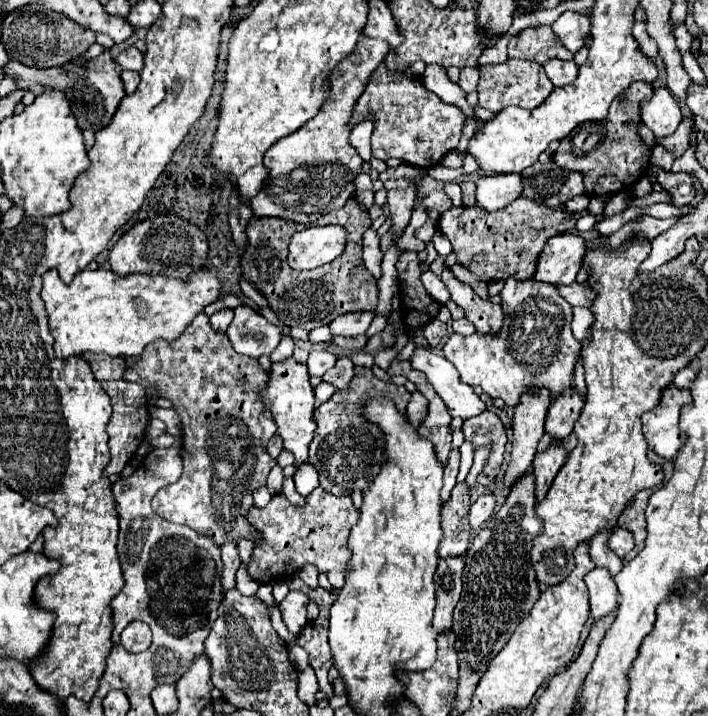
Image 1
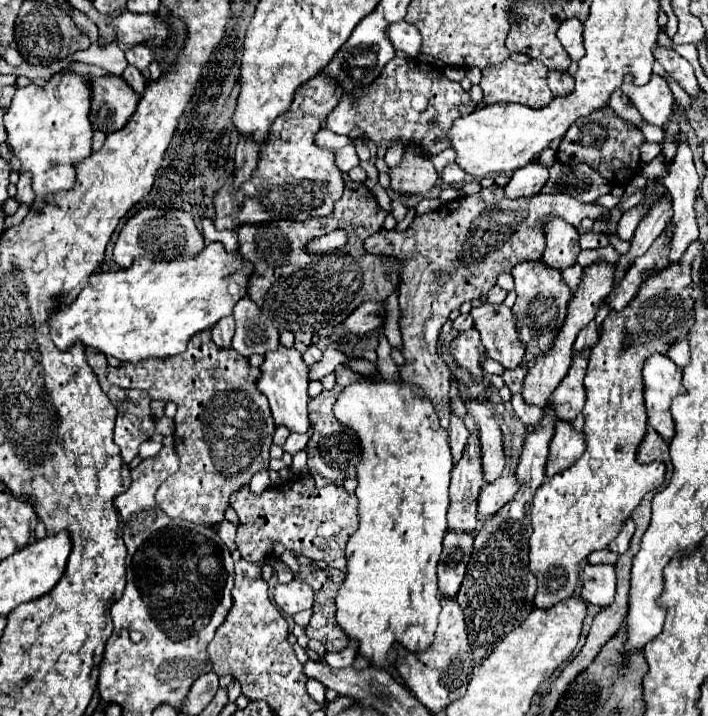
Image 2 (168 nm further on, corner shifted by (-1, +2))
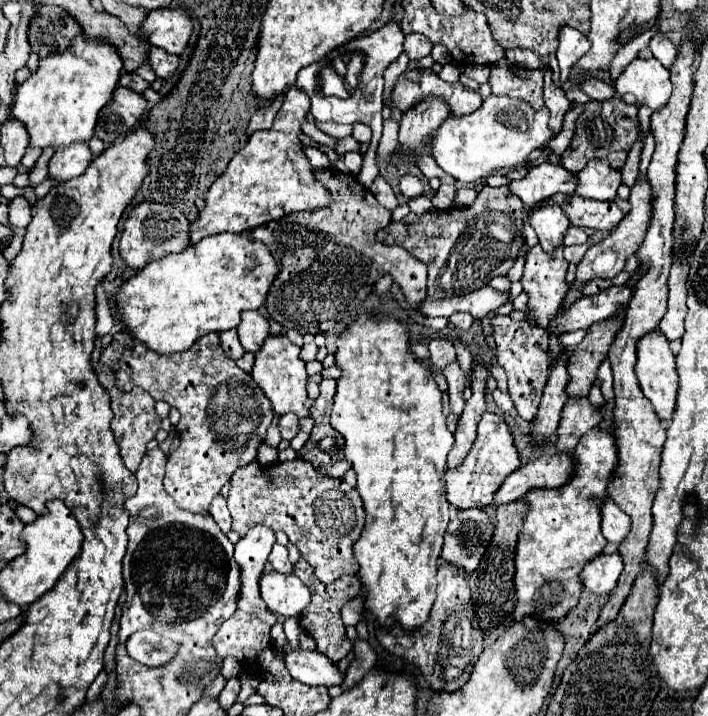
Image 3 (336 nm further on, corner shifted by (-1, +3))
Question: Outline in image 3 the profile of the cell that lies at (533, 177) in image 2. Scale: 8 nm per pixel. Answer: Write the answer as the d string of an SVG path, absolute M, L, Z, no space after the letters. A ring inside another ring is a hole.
M543 162L539 166L533 166L525 178L515 180L509 184L511 192L523 200L529 208L545 200L553 194L573 194L575 192L575 178L571 172L563 170L559 164L549 164Z

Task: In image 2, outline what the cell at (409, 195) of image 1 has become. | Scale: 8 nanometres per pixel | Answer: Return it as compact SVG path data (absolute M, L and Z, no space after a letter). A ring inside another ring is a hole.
M405 149L401 163L389 169L389 177L391 189L399 193L427 193L437 181L437 171L429 157L415 153L415 149Z

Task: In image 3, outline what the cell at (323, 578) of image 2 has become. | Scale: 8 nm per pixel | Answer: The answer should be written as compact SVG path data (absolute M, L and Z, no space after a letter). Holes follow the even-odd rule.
M299 558L299 562L295 564L295 570L293 570L295 576L299 576L303 580L303 584L307 584L307 588L311 588L311 594L313 594L313 600L309 604L309 608L303 610L303 616L299 618L299 624L301 628L313 636L317 640L317 650L323 652L325 656L329 656L331 660L339 662L341 658L345 658L349 654L349 650L353 648L349 638L345 636L345 626L343 626L343 620L341 620L341 608L343 604L347 604L351 598L357 596L361 584L357 580L357 576L341 576L339 580L331 582L331 584L323 584L321 580L317 580L317 576L313 574L313 568L311 564L307 564L307 560Z

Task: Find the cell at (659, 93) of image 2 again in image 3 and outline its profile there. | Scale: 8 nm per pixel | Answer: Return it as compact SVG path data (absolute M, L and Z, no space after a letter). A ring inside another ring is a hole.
M637 58L615 80L615 88L619 94L633 94L637 104L649 106L653 112L657 112L669 102L671 96L669 70L655 58Z

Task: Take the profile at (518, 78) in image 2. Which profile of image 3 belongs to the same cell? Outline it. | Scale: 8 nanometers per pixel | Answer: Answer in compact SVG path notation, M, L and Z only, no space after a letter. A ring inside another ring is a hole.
M511 62L491 64L489 86L495 96L513 96L529 102L535 110L543 104L543 70L521 70Z

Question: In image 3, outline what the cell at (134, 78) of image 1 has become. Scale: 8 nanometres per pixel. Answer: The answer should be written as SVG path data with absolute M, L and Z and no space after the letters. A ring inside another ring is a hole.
M125 72L125 74L121 76L119 84L121 84L121 86L125 86L125 88L135 90L135 92L139 92L139 94L149 86L149 82L147 82L147 80L143 80L143 78L141 78L139 74L135 74L135 72Z

